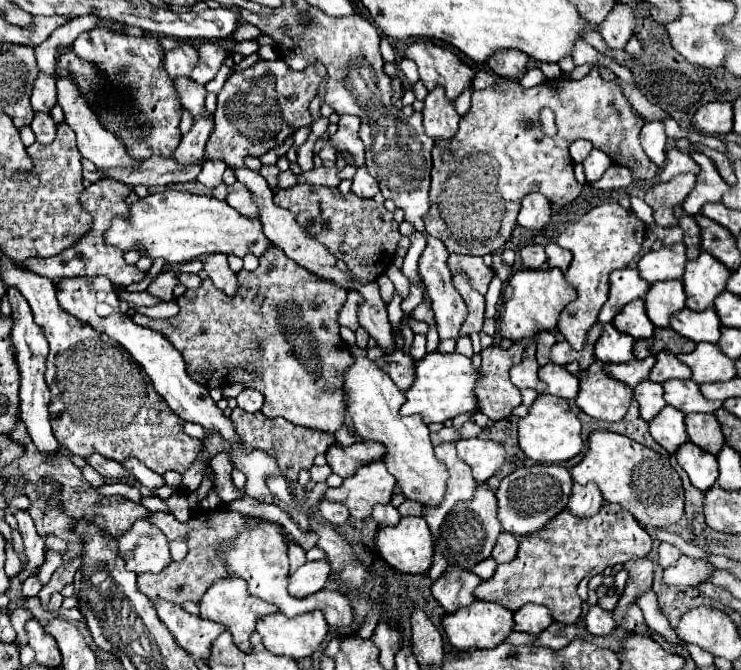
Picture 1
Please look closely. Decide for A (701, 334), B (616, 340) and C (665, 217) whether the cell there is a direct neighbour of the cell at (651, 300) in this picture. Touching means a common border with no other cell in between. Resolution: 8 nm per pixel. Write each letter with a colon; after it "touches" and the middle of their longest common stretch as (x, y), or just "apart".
A: touches (674, 314)
B: apart
C: apart

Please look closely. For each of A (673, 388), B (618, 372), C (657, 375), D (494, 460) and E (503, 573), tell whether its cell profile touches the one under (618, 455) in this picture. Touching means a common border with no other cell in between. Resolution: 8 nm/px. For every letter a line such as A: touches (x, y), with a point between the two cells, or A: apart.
A: apart
B: apart
C: apart
D: apart
E: touches (628, 511)

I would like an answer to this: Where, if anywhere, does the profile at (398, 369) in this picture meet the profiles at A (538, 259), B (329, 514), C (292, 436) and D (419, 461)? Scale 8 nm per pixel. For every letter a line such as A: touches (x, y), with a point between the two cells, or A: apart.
A: apart
B: apart
C: apart
D: touches (389, 377)

